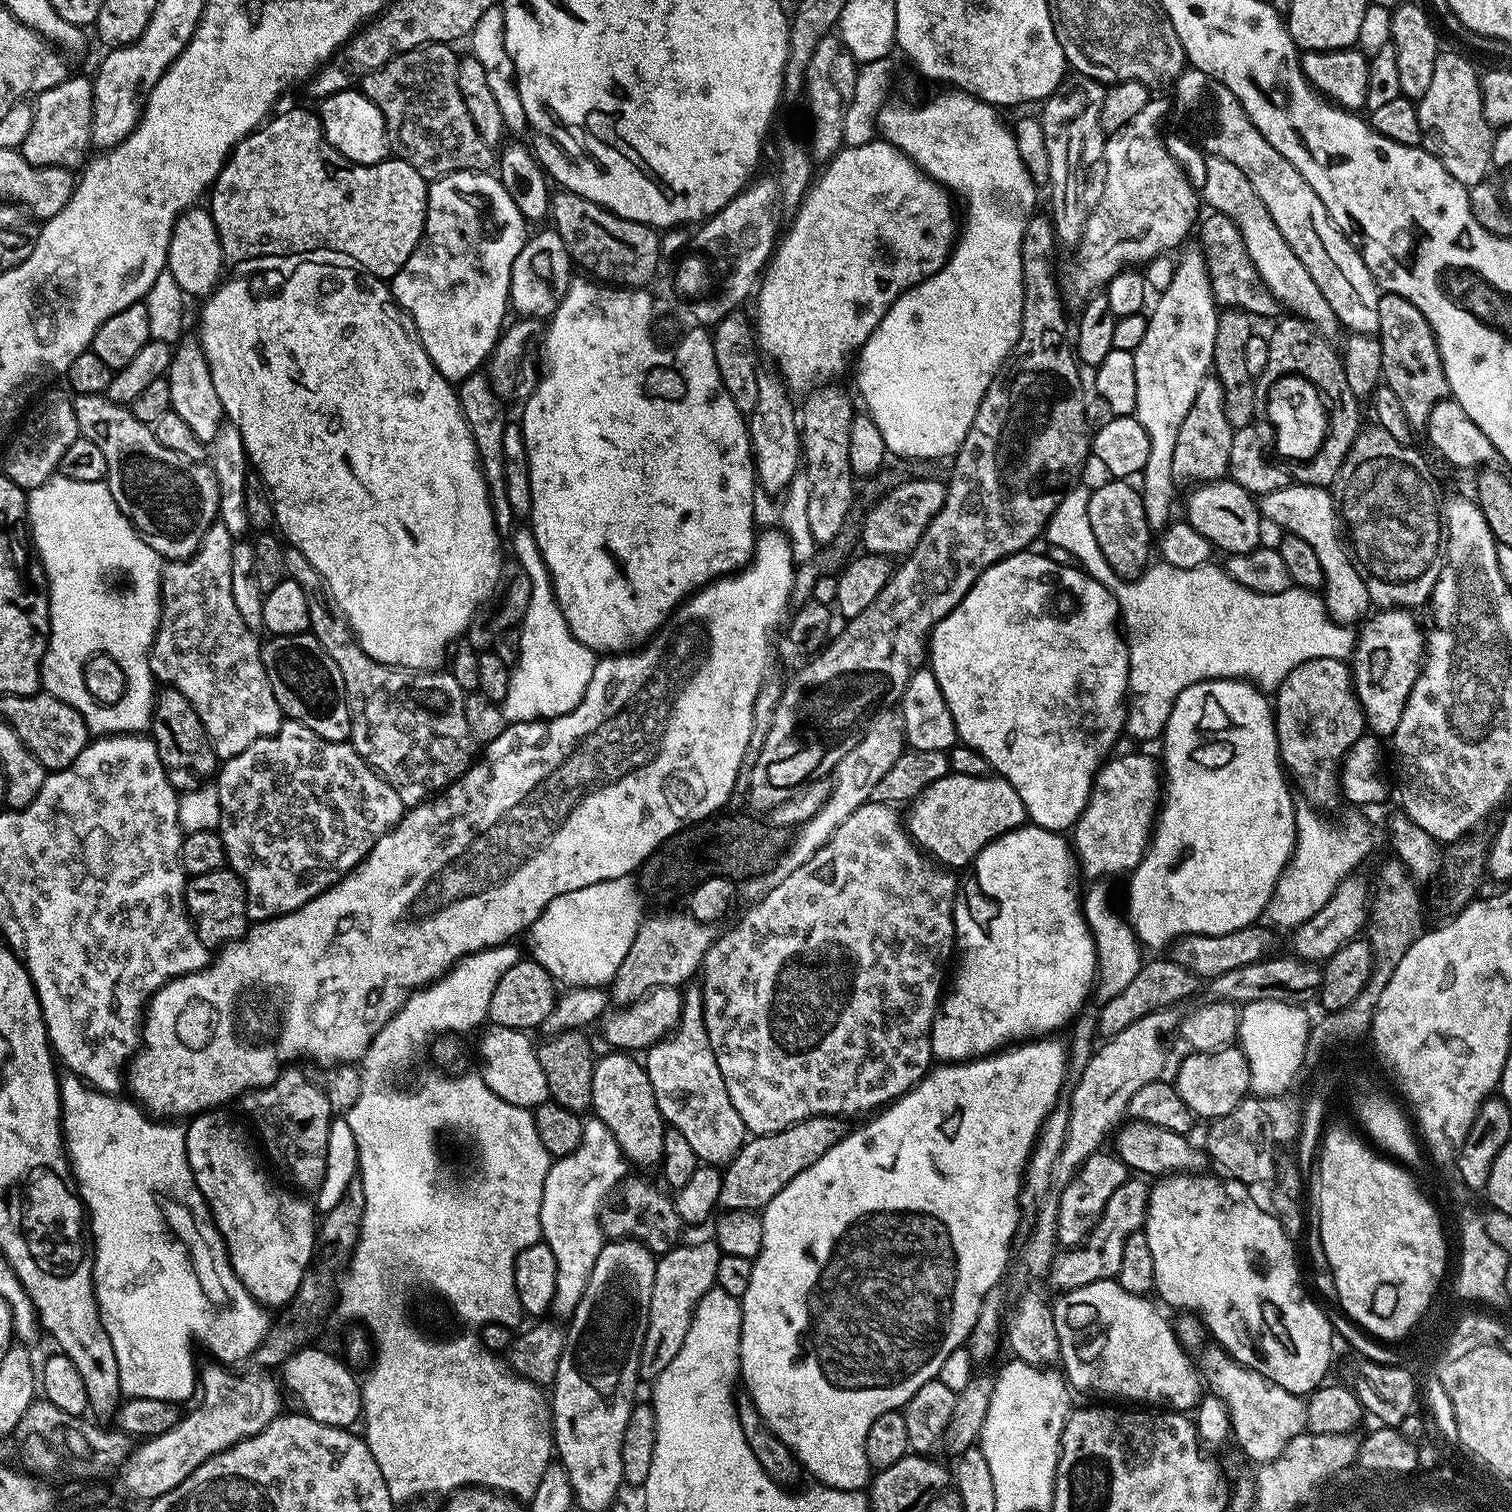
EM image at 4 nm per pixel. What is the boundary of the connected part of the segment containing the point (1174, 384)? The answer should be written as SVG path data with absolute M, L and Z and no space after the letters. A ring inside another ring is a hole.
M1203 251L1179 253L1180 261L1172 272L1172 281L1164 288L1164 293L1156 300L1156 309L1147 317L1148 325L1138 343L1134 358L1134 378L1138 381L1138 402L1134 413L1138 422L1142 422L1142 430L1150 436L1150 458L1146 458L1146 466L1138 491L1144 509L1146 522L1153 530L1163 530L1173 519L1172 503L1176 500L1178 481L1172 475L1174 470L1174 442L1178 442L1178 430L1182 430L1182 421L1190 414L1190 406L1194 406L1194 398L1198 398L1198 390L1202 382L1209 379L1214 358L1214 330L1218 330L1218 305L1212 297L1212 283L1208 277L1208 262Z

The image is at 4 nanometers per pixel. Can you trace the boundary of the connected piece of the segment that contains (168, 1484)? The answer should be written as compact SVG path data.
M223 1367L203 1369L202 1372L202 1392L204 1388L204 1397L200 1400L200 1408L196 1408L193 1412L185 1411L180 1417L180 1421L170 1430L166 1430L166 1434L158 1434L157 1436L147 1437L143 1442L137 1443L132 1449L132 1453L128 1455L128 1459L120 1465L118 1475L120 1475L120 1484L132 1496L137 1496L143 1502L151 1502L157 1500L162 1494L166 1494L170 1490L174 1490L174 1486L178 1486L182 1482L186 1482L186 1478L190 1478L190 1474L194 1474L194 1470L198 1470L198 1466L202 1462L208 1460L218 1452L224 1452L230 1446L234 1446L240 1440L249 1440L254 1434L258 1434L271 1420L281 1415L280 1396L282 1397L282 1388L275 1379L272 1380L270 1375L259 1376L259 1371L253 1370L249 1376L240 1376L235 1380L228 1371Z

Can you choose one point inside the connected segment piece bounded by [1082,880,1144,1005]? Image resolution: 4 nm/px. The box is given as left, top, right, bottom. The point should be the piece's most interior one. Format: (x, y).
(1119, 952)

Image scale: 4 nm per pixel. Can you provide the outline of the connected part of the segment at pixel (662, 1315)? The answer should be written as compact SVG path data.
M715 1242L708 1244L681 1243L663 1253L657 1259L654 1270L654 1291L650 1294L648 1329L644 1335L644 1345L640 1351L640 1376L655 1378L659 1376L686 1342L686 1330L690 1330L692 1312L696 1303L709 1292L716 1283L718 1262L722 1253Z

